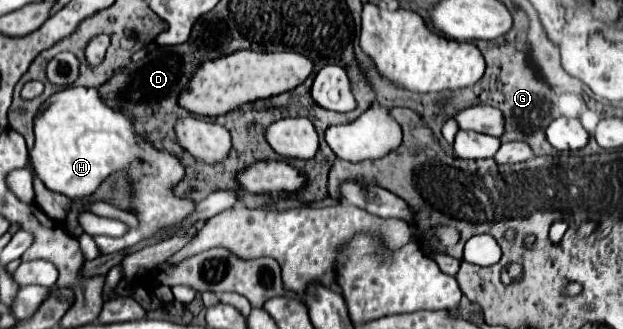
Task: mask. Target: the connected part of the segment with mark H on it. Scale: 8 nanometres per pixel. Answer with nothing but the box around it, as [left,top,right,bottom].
[31,87,205,255]

